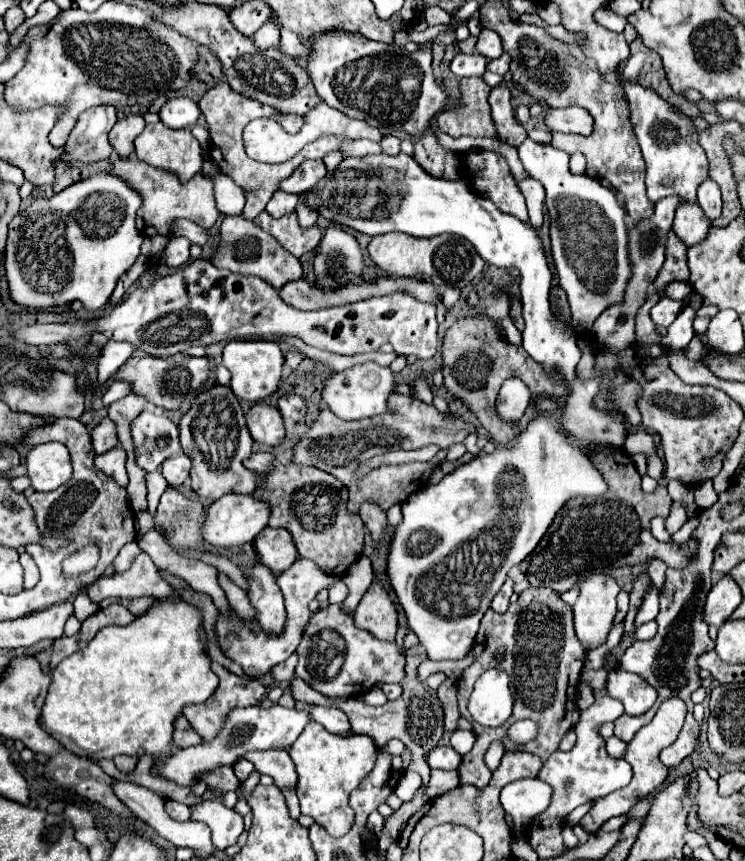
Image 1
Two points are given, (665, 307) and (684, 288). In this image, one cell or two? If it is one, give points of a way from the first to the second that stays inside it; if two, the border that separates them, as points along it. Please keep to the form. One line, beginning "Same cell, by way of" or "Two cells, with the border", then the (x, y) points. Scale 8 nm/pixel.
Two cells, with the border (662, 294), (669, 296), (670, 298), (672, 298), (672, 300), (677, 301), (683, 300), (684, 298), (688, 297)

